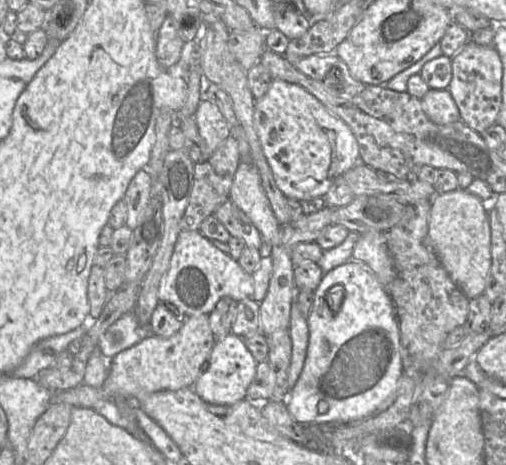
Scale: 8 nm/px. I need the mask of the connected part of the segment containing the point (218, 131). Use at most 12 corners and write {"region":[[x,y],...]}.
{"region":[[201,100],[193,115],[213,153],[231,134],[217,105]]}

